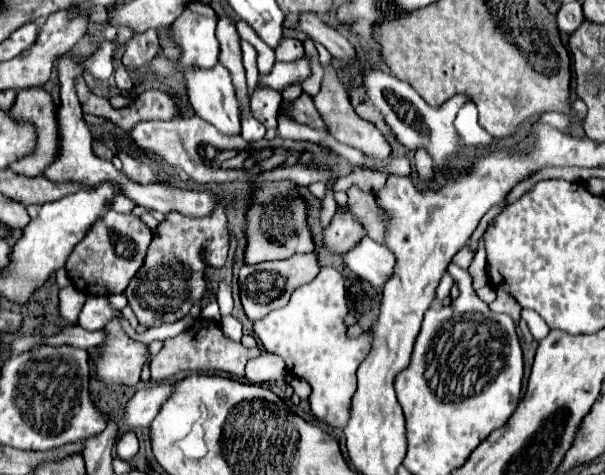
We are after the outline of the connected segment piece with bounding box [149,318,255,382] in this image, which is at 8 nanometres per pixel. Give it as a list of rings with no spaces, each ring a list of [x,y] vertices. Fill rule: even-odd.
[[[197,318],[191,328],[181,332],[175,338],[165,340],[163,350],[153,356],[149,370],[151,370],[151,380],[153,382],[163,382],[173,378],[179,372],[211,372],[211,370],[221,370],[233,376],[243,378],[245,376],[245,364],[255,358],[253,350],[247,350],[241,342],[233,342],[221,332],[221,326],[213,320],[203,320]]]

